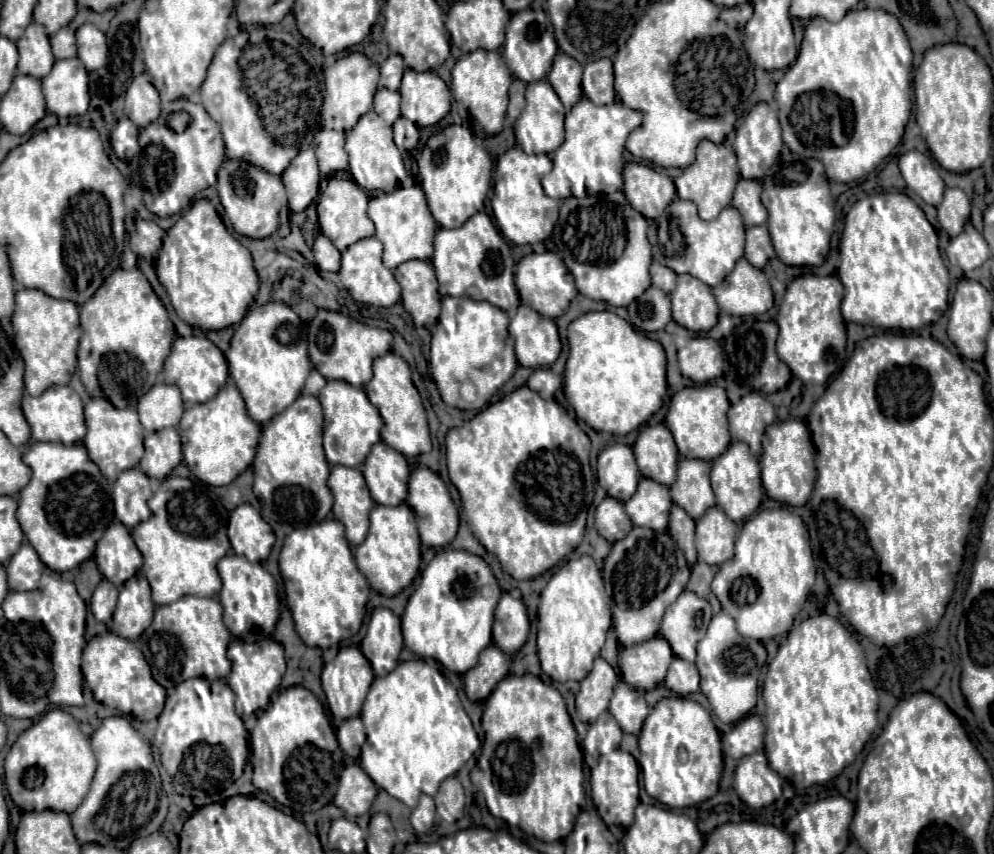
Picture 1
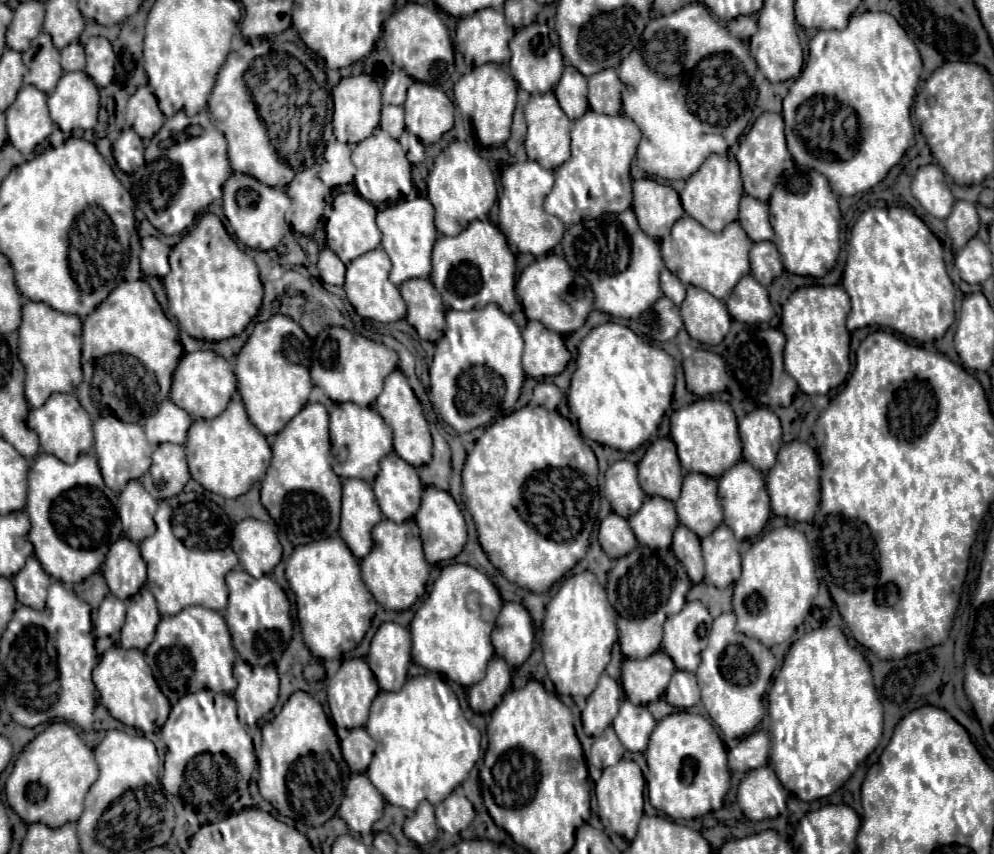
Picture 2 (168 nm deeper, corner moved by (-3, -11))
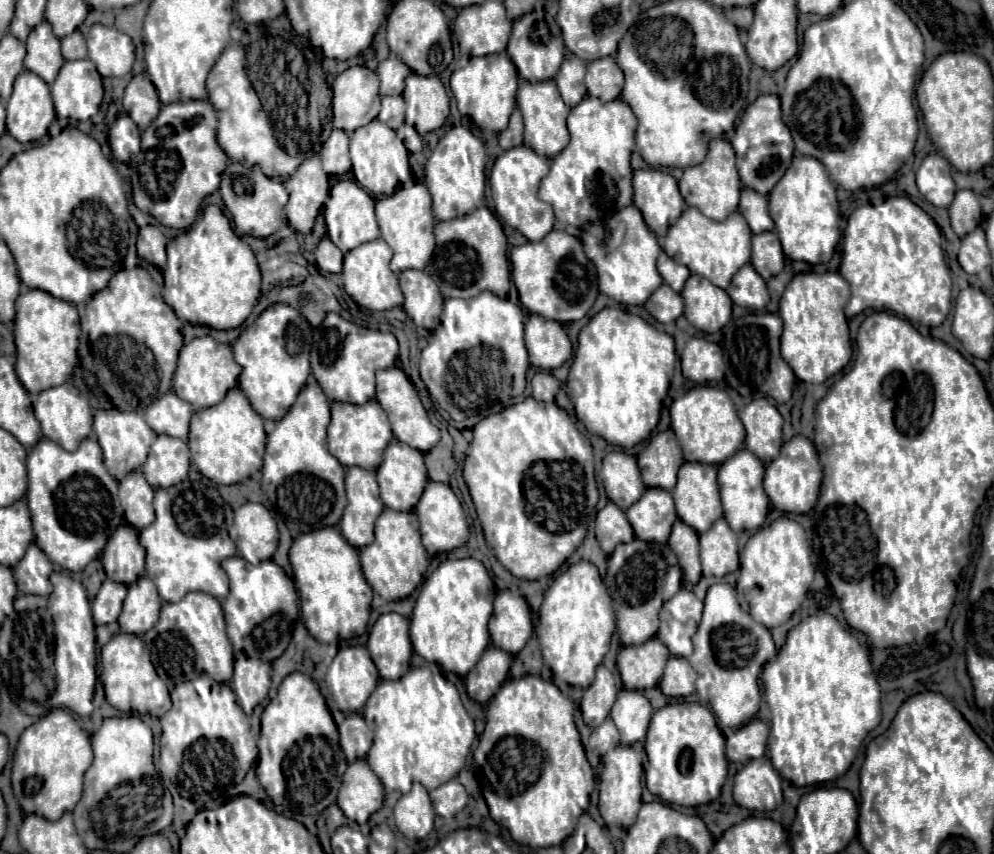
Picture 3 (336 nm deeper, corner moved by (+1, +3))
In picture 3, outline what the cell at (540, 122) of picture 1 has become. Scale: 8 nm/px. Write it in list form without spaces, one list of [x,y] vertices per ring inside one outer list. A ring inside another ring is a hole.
[[[553,80],[547,82],[521,82],[517,94],[517,108],[521,110],[525,122],[525,146],[537,150],[537,154],[545,158],[555,158],[569,144],[569,130],[565,126],[565,118],[569,114],[569,106],[557,94],[557,86]]]

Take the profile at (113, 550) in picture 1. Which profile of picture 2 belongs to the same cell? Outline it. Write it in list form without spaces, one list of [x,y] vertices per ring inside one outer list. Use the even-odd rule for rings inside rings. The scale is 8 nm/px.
[[[119,538],[105,554],[101,574],[105,576],[111,594],[119,600],[127,600],[137,594],[147,580],[147,568],[139,554],[139,546],[129,538]]]

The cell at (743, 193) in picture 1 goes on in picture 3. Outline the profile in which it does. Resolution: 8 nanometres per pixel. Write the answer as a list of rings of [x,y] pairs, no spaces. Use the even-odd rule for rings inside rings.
[[[743,188],[741,190],[741,202],[739,202],[739,212],[751,226],[753,234],[773,230],[773,220],[769,218],[769,208],[767,208],[767,196],[757,194],[755,190]]]

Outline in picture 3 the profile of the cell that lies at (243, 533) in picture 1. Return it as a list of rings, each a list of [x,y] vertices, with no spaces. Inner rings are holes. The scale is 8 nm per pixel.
[[[247,502],[235,510],[231,534],[237,546],[237,554],[251,564],[259,564],[271,558],[279,544],[277,524],[263,504]]]

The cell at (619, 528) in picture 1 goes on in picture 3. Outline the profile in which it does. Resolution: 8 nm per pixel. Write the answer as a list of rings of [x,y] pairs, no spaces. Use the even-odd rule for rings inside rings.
[[[609,502],[603,510],[597,512],[595,534],[597,534],[599,546],[603,548],[605,554],[611,554],[617,544],[631,542],[635,538],[633,528],[629,526],[629,522],[625,518],[625,512],[621,508],[617,508],[613,502]]]

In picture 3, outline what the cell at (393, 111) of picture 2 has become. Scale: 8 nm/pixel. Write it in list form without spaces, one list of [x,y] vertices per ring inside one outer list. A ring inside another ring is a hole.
[[[383,96],[381,98],[381,112],[377,120],[385,122],[389,128],[397,130],[405,120],[405,102],[401,96]]]

